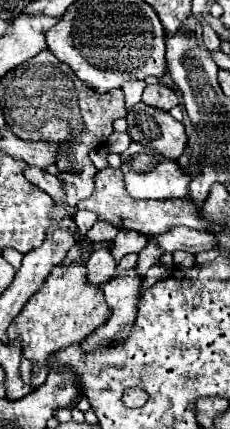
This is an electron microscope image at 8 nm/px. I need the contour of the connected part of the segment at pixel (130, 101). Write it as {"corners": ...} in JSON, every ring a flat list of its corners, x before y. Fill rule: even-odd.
{"corners":[[144,80,128,81,121,87,124,92,125,107,133,110,133,107,141,101,146,83]]}

